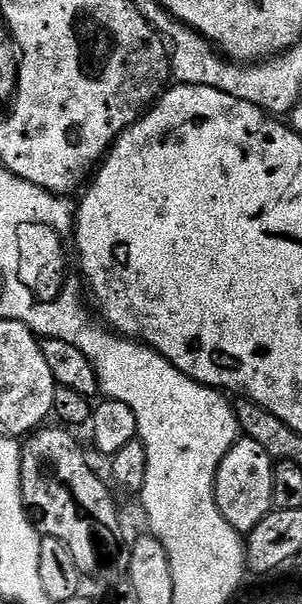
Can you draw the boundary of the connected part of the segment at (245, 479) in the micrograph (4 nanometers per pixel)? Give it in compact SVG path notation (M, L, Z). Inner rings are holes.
M245 436L239 437L238 442L232 444L228 456L220 460L214 485L216 504L224 520L228 520L228 524L232 524L232 528L236 528L236 532L240 535L250 534L252 528L256 528L256 524L260 524L260 520L264 520L264 516L268 516L274 509L272 500L274 463L274 459L268 456L268 452L264 452L262 445L256 444L256 440Z

